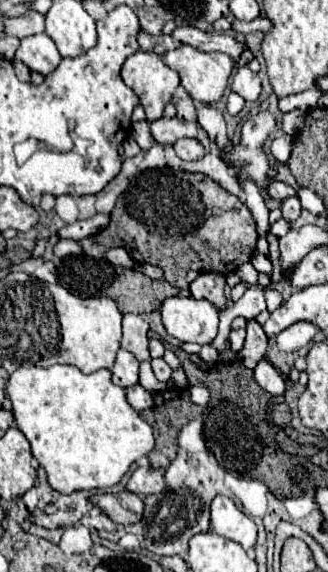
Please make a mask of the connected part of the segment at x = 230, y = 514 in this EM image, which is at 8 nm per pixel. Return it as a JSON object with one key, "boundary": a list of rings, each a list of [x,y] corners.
{"boundary":[[[217,495],[211,503],[211,529],[221,537],[237,541],[247,551],[255,547],[257,541],[255,521],[247,513],[243,513],[233,499],[225,495]]]}

